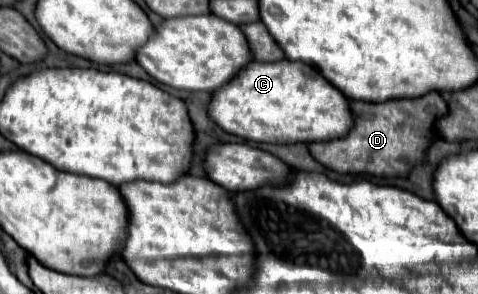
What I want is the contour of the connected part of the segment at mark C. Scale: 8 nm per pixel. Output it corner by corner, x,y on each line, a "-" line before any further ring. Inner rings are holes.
252,61
232,81
218,89
210,103
210,117
228,133
256,143
308,143
342,137
352,125
348,99
314,67
300,61

